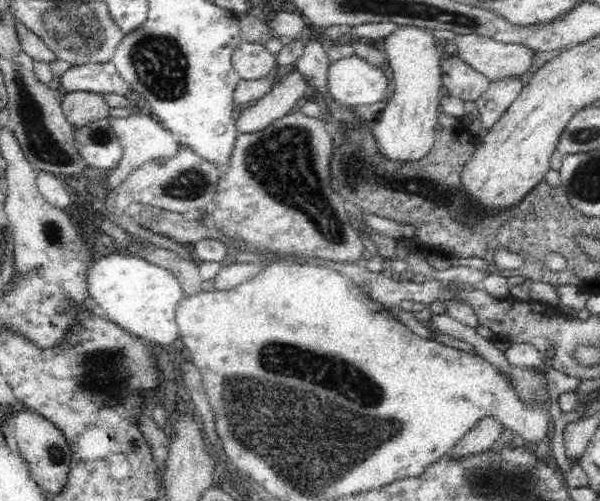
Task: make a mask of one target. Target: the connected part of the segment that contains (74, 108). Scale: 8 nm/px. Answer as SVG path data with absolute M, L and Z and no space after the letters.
M85 90L67 92L60 101L66 120L73 128L82 127L90 120L98 120L98 118L108 116L110 108L103 94L86 92Z

